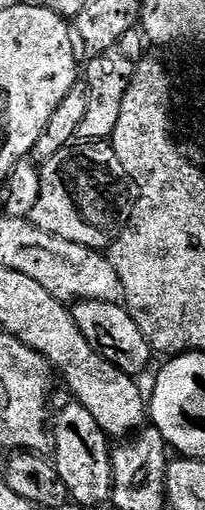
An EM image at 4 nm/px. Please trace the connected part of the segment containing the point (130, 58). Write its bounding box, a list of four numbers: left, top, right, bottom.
[79,30,145,141]

